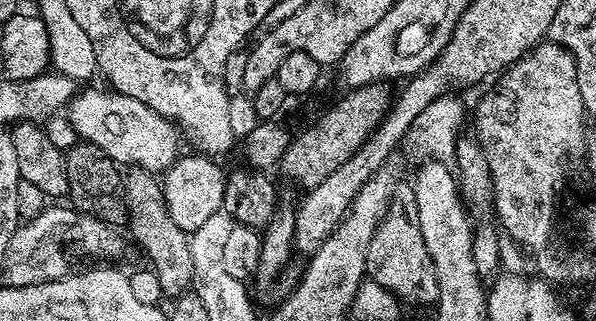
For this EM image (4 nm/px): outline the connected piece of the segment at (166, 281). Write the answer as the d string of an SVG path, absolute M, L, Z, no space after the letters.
M130 168L124 176L125 197L127 199L127 229L132 237L145 249L150 259L151 268L159 278L159 285L164 296L174 298L186 292L192 284L191 249L189 236L181 227L175 226L167 211L165 193L161 181L146 169Z

